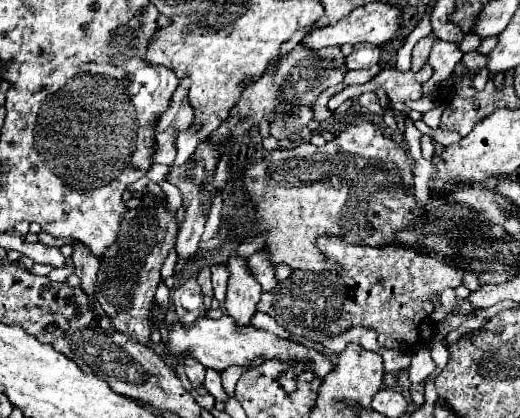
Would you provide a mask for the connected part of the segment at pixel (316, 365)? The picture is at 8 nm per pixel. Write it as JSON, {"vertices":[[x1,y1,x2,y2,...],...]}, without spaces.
{"vertices":[[205,316,191,326,183,326,183,324,175,322,173,328,169,328,167,332,169,332,169,336,165,340,165,346,169,352,165,352,165,354,181,358,185,352,191,352,205,368,215,368,219,372,229,368,229,366,235,366,235,364,237,366,249,366,255,362,255,358,291,362,291,366,303,364,303,366,307,366,307,370,311,370,319,378,325,378,333,370,329,356,317,352,315,348,307,348,299,342,279,338,279,336,275,336,267,330,255,328,255,326,241,326,239,328,239,324,231,316,221,316,219,320]]}

